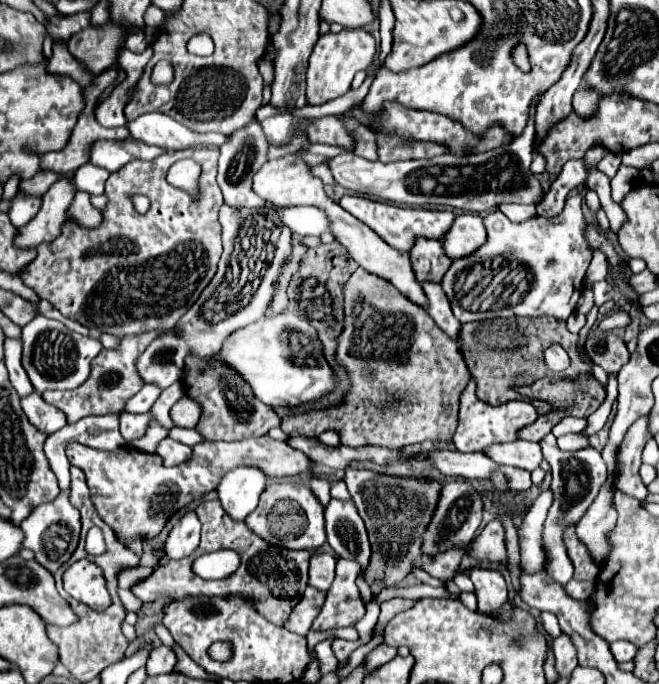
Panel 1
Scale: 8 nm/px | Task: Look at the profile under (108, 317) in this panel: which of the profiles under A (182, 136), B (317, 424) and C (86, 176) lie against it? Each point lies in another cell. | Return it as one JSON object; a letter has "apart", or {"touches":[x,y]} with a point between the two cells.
{"A":{"touches":[178,150]},"B":"apart","C":{"touches":[104,183]}}

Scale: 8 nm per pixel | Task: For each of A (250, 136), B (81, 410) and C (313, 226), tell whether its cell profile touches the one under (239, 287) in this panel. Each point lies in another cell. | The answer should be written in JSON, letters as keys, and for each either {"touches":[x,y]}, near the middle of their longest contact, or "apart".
{"A":{"touches":[243,207]},"B":{"touches":[142,353]},"C":{"touches":[282,221]}}

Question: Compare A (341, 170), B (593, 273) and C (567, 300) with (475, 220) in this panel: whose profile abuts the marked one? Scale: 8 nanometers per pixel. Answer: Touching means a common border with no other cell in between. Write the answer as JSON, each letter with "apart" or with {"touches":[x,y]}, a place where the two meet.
{"A":{"touches":[471,212]},"B":"apart","C":{"touches":[479,245]}}

